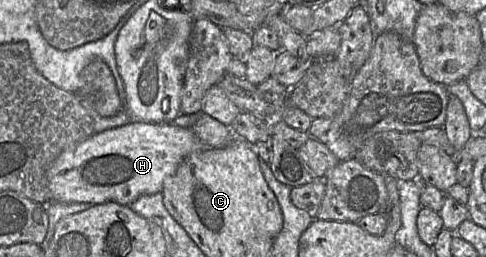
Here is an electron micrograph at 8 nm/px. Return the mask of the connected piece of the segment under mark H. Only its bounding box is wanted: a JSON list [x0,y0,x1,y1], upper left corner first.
[47,121,206,205]

